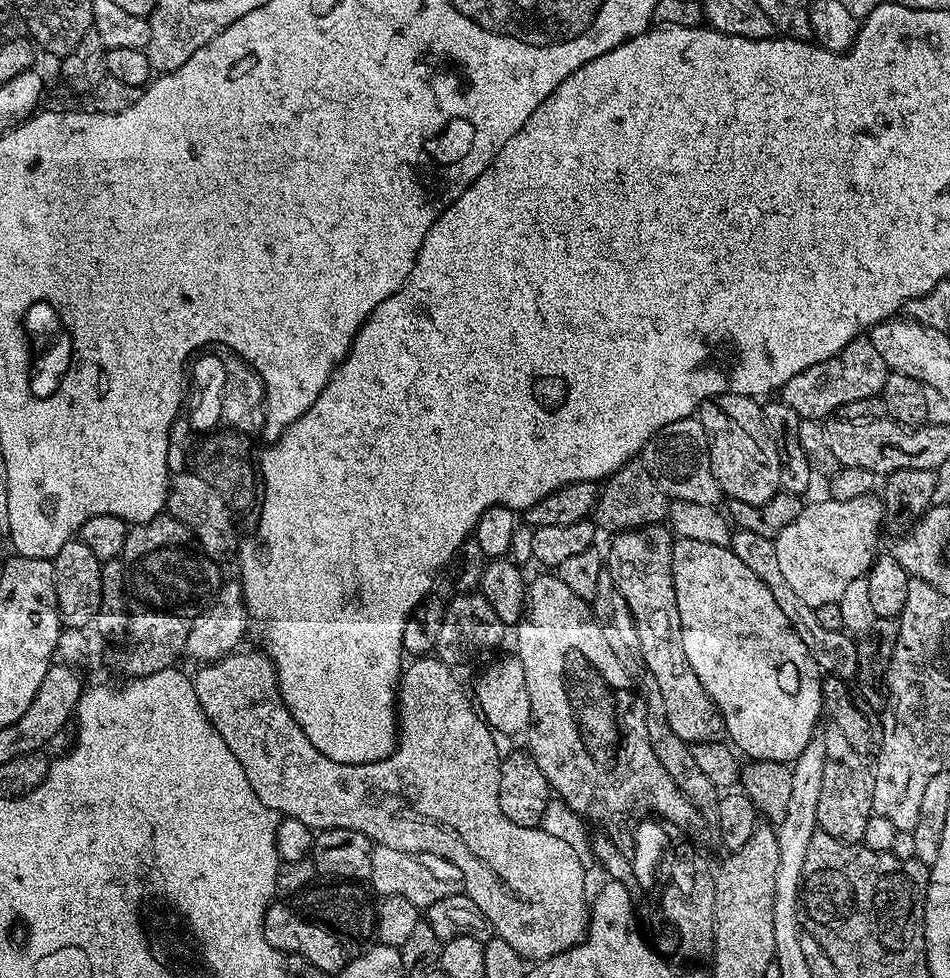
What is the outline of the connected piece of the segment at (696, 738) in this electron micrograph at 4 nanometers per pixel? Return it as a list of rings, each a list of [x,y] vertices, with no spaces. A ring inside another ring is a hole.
[[[652,524],[648,528],[632,528],[629,532],[617,532],[611,540],[612,545],[609,546],[608,552],[606,548],[606,571],[610,574],[618,594],[626,598],[626,606],[630,610],[638,642],[642,646],[644,666],[654,678],[654,682],[658,682],[658,690],[662,690],[662,706],[666,706],[666,722],[670,722],[670,730],[674,730],[674,734],[678,734],[678,738],[682,738],[689,746],[702,742],[723,741],[726,733],[722,714],[716,709],[710,694],[702,690],[702,682],[698,682],[695,667],[686,662],[686,650],[682,650],[682,630],[672,577],[673,533],[664,524]]]

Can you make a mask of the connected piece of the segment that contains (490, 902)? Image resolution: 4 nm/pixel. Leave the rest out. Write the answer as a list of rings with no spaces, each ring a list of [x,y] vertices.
[[[237,650],[230,653],[229,656],[223,656],[221,660],[205,663],[201,667],[204,669],[197,676],[194,676],[194,683],[200,709],[204,711],[209,722],[220,732],[226,746],[230,746],[230,754],[234,754],[234,758],[242,766],[250,786],[254,786],[254,794],[258,794],[258,798],[262,798],[262,802],[271,812],[277,813],[281,817],[289,816],[294,818],[313,830],[326,828],[358,830],[358,834],[366,834],[372,839],[373,845],[390,846],[390,850],[402,850],[413,854],[429,852],[432,856],[441,856],[446,863],[453,864],[460,871],[461,877],[459,876],[459,879],[462,881],[463,891],[475,902],[478,910],[482,910],[482,914],[486,914],[491,931],[497,937],[505,939],[525,961],[539,962],[549,960],[551,956],[557,956],[566,950],[570,950],[584,939],[590,919],[590,904],[586,896],[584,900],[584,864],[580,861],[579,854],[576,853],[579,852],[577,845],[561,842],[559,838],[553,838],[551,834],[546,834],[546,830],[539,826],[535,828],[518,826],[514,822],[510,822],[510,818],[506,818],[502,814],[502,806],[498,806],[498,774],[500,773],[502,753],[496,749],[496,736],[487,721],[474,707],[473,697],[469,693],[467,696],[464,693],[463,686],[456,681],[456,676],[452,673],[455,671],[449,665],[443,664],[432,654],[413,659],[411,661],[412,665],[409,663],[403,669],[400,678],[400,687],[398,689],[398,735],[396,748],[392,751],[392,755],[369,764],[343,764],[326,758],[326,754],[319,752],[314,746],[314,742],[310,742],[310,738],[306,738],[306,734],[302,734],[298,722],[294,722],[290,710],[282,702],[280,687],[276,681],[276,668],[272,665],[272,659],[264,655],[263,651],[260,650],[255,650],[256,652],[244,651]]]

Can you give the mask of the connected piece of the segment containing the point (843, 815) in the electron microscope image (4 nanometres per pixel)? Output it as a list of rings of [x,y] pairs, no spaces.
[[[828,724],[822,735],[826,742],[826,766],[822,770],[822,798],[818,798],[818,828],[819,831],[838,838],[844,844],[861,843],[866,834],[866,822],[873,816],[872,799],[874,798],[873,769],[864,761],[865,757],[850,746],[850,742],[842,735],[838,726]]]

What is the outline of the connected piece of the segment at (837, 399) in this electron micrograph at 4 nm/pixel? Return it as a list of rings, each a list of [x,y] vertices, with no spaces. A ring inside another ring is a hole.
[[[857,338],[851,340],[838,355],[826,358],[826,362],[818,362],[818,366],[810,366],[794,374],[794,378],[783,386],[782,399],[801,418],[823,421],[839,413],[850,402],[879,397],[886,386],[889,371],[878,350],[874,350],[871,339]]]

